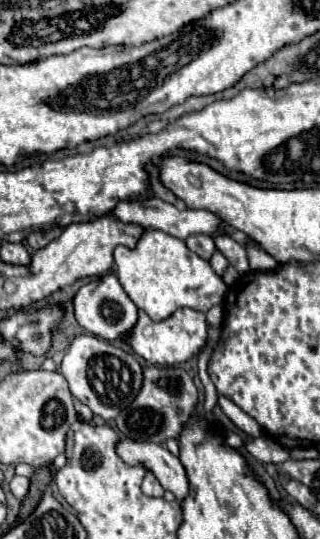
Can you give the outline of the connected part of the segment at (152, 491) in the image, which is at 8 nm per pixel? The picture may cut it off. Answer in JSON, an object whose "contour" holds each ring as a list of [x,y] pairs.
{"contour":[[[147,471],[145,479],[143,479],[143,493],[149,497],[163,497],[163,487],[151,471]]]}

